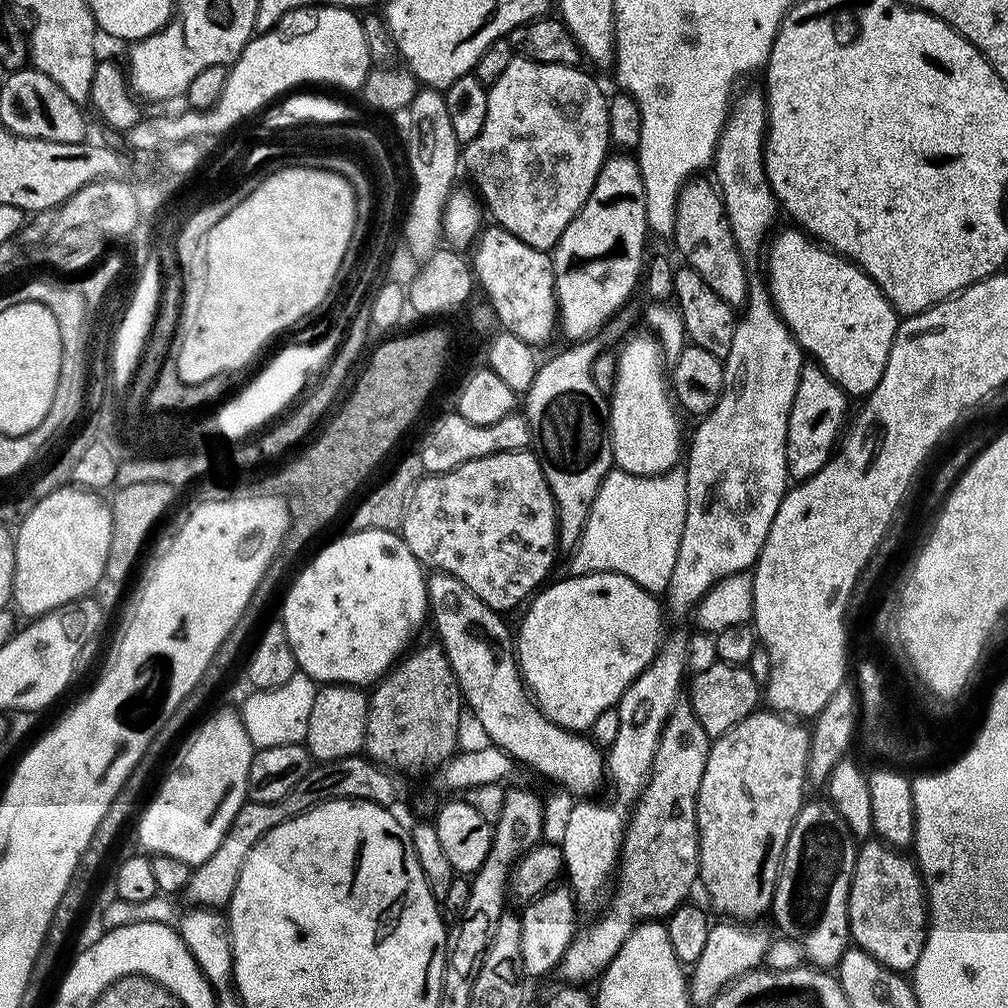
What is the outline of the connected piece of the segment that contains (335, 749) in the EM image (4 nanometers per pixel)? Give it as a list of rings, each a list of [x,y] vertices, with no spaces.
[[[324,684],[317,687],[302,741],[313,761],[325,764],[338,758],[361,755],[366,738],[368,697],[369,693],[355,684]]]

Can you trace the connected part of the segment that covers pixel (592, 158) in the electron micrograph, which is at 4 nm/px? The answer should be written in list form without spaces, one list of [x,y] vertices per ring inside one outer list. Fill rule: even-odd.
[[[513,55],[510,66],[502,73],[502,78],[494,82],[488,89],[488,101],[486,102],[486,118],[482,125],[481,133],[462,148],[462,168],[472,175],[476,183],[475,191],[479,199],[492,211],[493,221],[502,222],[503,227],[513,232],[520,240],[527,240],[531,248],[551,250],[555,248],[558,238],[562,238],[562,230],[570,226],[570,222],[582,210],[586,198],[590,198],[590,190],[594,190],[594,182],[602,170],[605,160],[610,155],[610,141],[608,138],[608,102],[609,97],[604,96],[600,84],[592,76],[583,72],[583,67],[562,66],[561,64],[539,64],[533,60],[527,60],[522,55]]]

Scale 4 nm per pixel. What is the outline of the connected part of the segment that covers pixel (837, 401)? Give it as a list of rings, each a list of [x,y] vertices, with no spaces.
[[[805,363],[798,378],[798,390],[794,394],[794,406],[790,410],[788,423],[786,458],[788,475],[793,481],[808,480],[832,459],[841,435],[840,427],[844,424],[844,415],[848,412],[848,403],[849,397],[825,374],[819,364]]]

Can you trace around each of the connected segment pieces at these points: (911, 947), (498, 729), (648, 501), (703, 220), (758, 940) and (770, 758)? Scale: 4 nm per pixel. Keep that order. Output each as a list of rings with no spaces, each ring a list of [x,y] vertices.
[[[879,838],[869,839],[857,847],[856,868],[852,872],[848,895],[848,935],[855,947],[869,952],[879,964],[885,964],[892,972],[908,974],[920,957],[920,947],[924,944],[926,925],[930,920],[930,908],[926,903],[926,884],[920,869],[904,855],[903,851],[885,844]]]
[[[433,571],[427,581],[431,623],[436,623],[436,632],[440,635],[439,643],[454,670],[463,703],[472,707],[481,730],[492,739],[489,741],[512,757],[517,765],[525,764],[526,767],[541,772],[546,779],[553,780],[554,783],[565,784],[570,791],[577,792],[577,797],[584,798],[589,794],[596,794],[600,783],[605,783],[606,780],[605,753],[597,748],[587,735],[558,726],[534,703],[520,675],[520,665],[513,651],[514,636],[510,628],[508,632],[507,626],[504,625],[505,617],[486,606],[482,598],[475,596],[467,586],[458,582],[458,578],[450,574]]]
[[[613,470],[602,482],[598,490],[598,498],[594,498],[594,506],[590,510],[590,518],[584,527],[584,533],[577,542],[574,551],[571,553],[572,561],[568,564],[568,572],[573,576],[588,576],[592,572],[617,572],[626,578],[630,578],[638,586],[653,594],[660,594],[665,591],[670,582],[670,574],[674,574],[674,558],[678,558],[678,546],[682,542],[682,526],[686,522],[686,478],[683,471],[673,470],[664,472],[660,476],[635,476],[629,472]]]
[[[693,178],[684,185],[678,194],[676,217],[671,239],[676,240],[676,248],[687,267],[692,268],[734,310],[748,302],[750,279],[744,270],[745,257],[736,249],[732,227],[724,209],[724,199],[713,181]]]
[[[730,920],[718,922],[720,923],[713,923],[709,927],[705,949],[690,972],[689,997],[698,1004],[711,1003],[721,989],[727,987],[742,973],[757,969],[765,961],[766,951],[769,949],[769,936],[756,929],[756,926],[748,927]]]
[[[757,710],[742,718],[738,726],[711,741],[706,758],[706,774],[702,774],[702,786],[698,786],[696,799],[696,825],[700,839],[698,880],[702,888],[704,884],[721,917],[736,922],[756,922],[763,912],[765,915],[772,907],[776,877],[780,874],[780,858],[790,838],[796,815],[806,800],[804,784],[808,755],[812,749],[812,734],[800,724],[803,723],[778,712]]]

